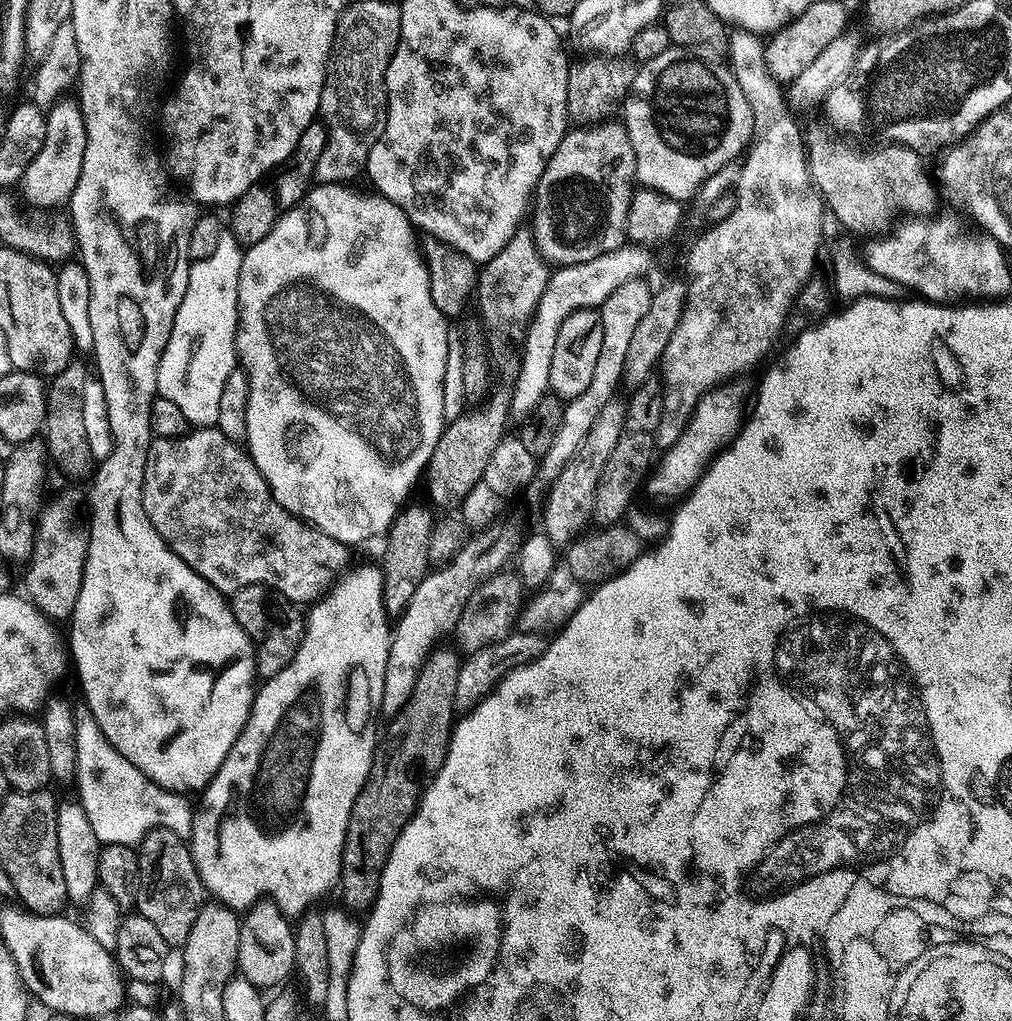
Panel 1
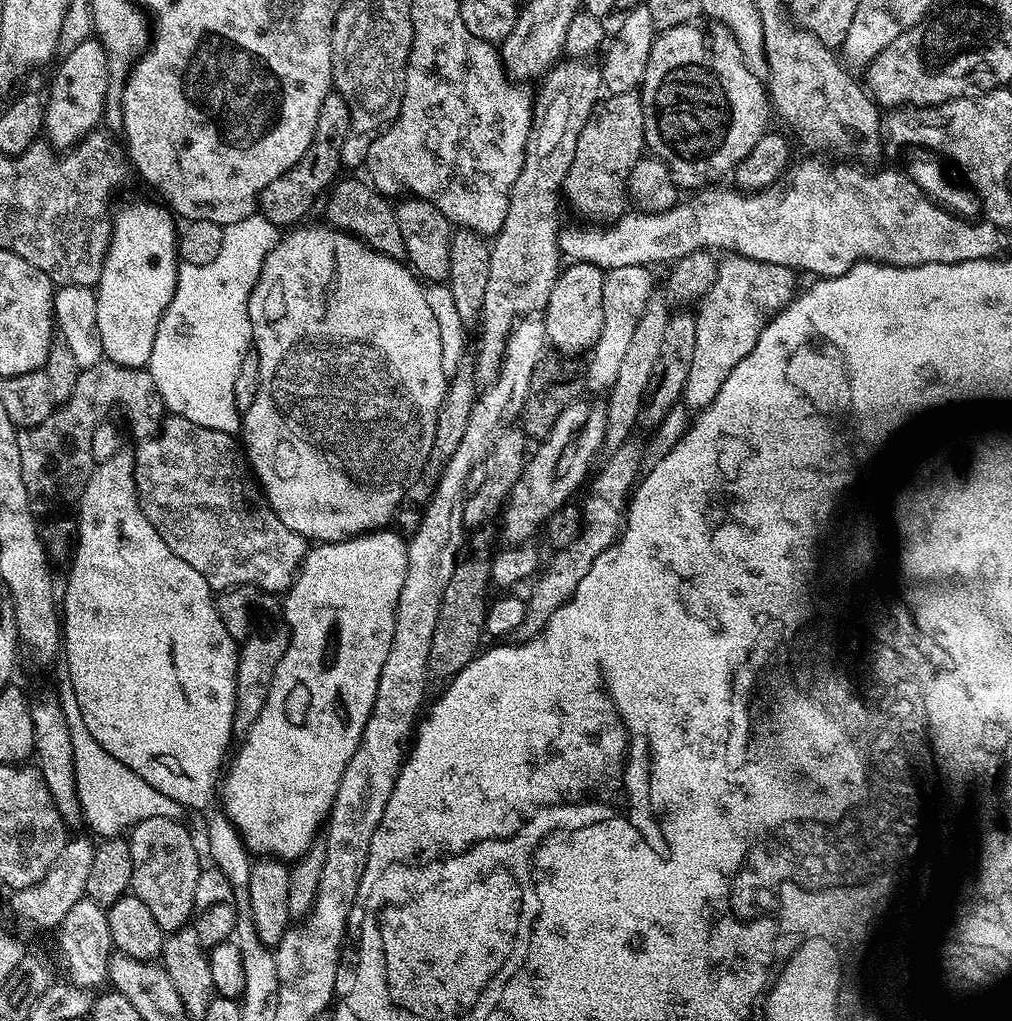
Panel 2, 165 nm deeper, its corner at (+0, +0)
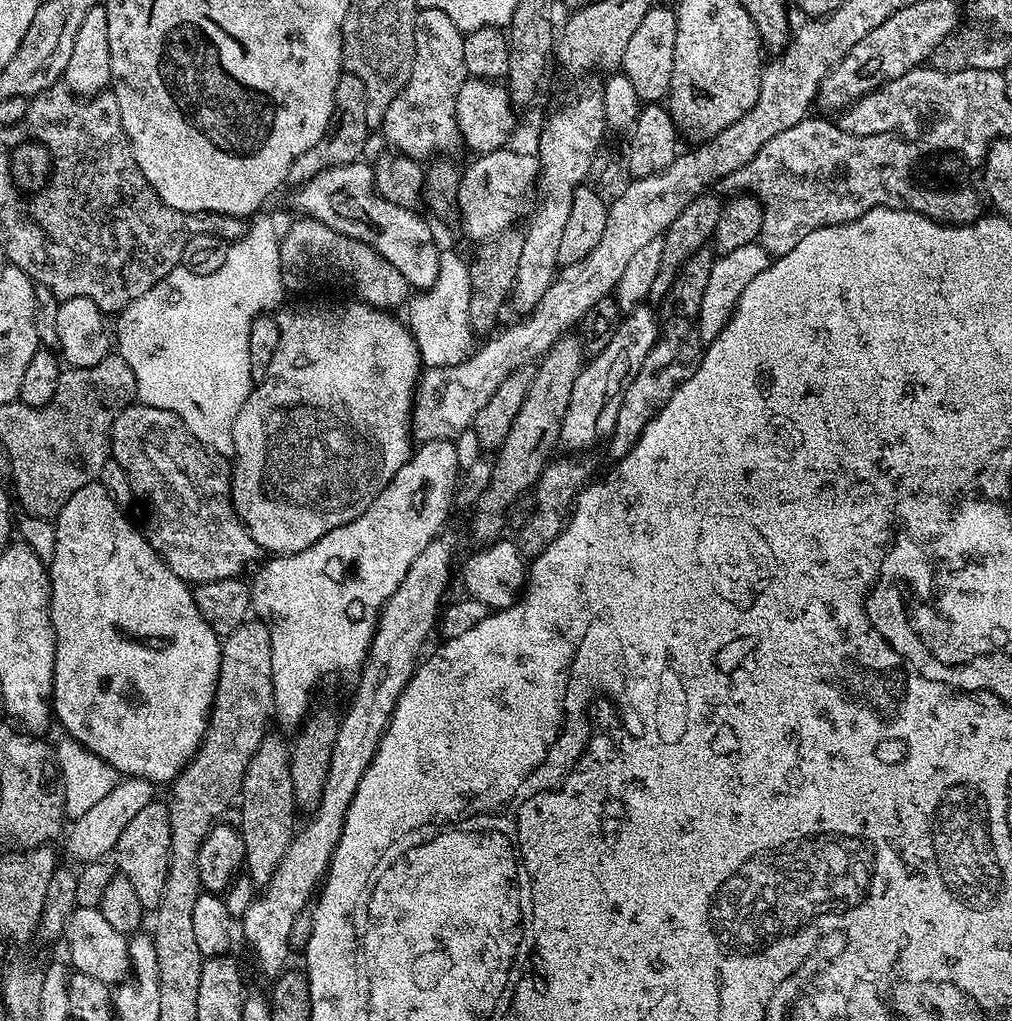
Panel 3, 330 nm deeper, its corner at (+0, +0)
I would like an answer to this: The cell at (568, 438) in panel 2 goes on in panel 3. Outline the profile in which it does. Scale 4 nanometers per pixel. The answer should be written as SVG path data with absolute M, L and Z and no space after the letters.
M648 306L631 309L621 319L614 338L606 342L606 350L595 353L581 368L574 382L574 390L570 390L570 406L566 406L566 418L560 431L560 444L568 447L565 449L569 453L583 453L583 448L592 448L600 439L603 441L611 437L614 422L618 422L622 394L626 394L626 386L634 382L642 362L646 362L646 354L650 354L661 335L661 321L656 321L655 314Z

